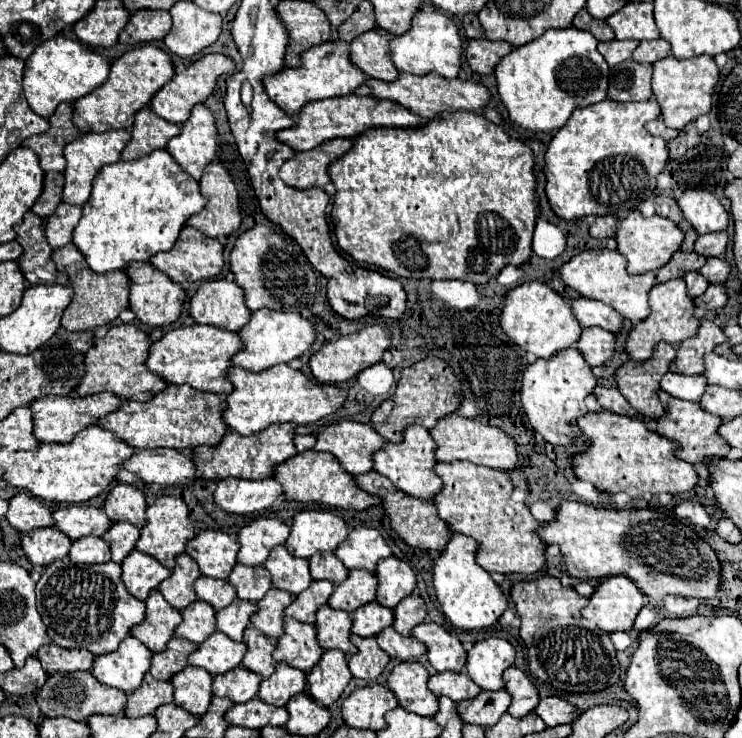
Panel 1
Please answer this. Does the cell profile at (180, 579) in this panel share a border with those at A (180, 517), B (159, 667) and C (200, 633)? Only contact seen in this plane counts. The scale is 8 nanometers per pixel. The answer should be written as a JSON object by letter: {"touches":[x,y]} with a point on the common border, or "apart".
{"A":{"touches":[174,559]},"B":"apart","C":{"touches":[187,605]}}

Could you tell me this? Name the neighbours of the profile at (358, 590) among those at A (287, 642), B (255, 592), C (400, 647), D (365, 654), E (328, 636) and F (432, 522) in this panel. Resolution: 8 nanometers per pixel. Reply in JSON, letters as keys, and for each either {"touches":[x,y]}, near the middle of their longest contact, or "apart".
{"A":"apart","B":"apart","C":"apart","D":"apart","E":{"touches":[337,608]},"F":"apart"}

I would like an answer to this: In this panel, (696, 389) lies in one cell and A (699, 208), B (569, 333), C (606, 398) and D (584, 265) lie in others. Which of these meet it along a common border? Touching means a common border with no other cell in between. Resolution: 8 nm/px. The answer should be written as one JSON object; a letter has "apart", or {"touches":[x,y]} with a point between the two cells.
{"A":"apart","B":"apart","C":"apart","D":"apart"}

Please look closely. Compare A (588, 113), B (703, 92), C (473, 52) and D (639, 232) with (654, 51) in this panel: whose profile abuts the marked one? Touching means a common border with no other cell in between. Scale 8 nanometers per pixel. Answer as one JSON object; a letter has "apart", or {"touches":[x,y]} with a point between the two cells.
{"A":"apart","B":{"touches":[661,58]},"C":"apart","D":"apart"}

